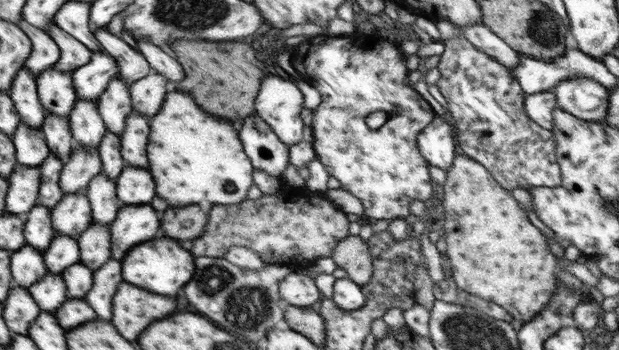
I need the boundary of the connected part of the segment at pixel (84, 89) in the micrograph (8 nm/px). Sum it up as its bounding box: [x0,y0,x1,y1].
[72,52,120,102]

